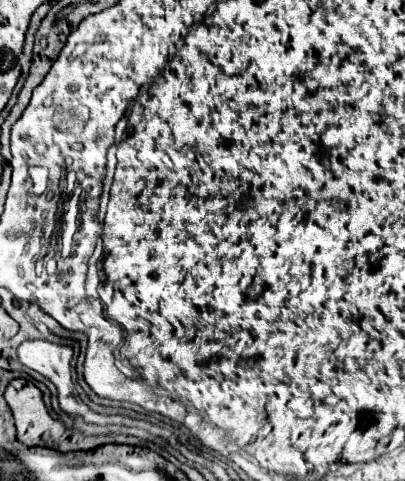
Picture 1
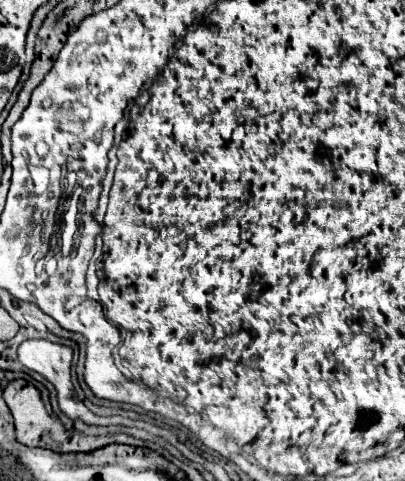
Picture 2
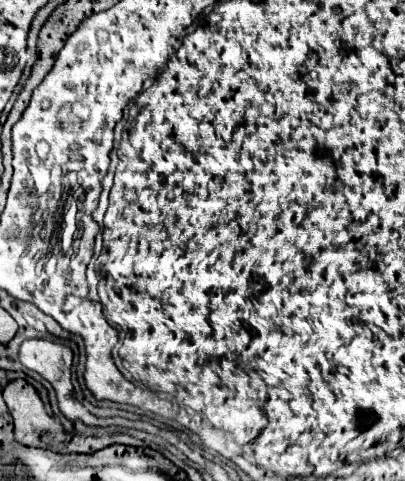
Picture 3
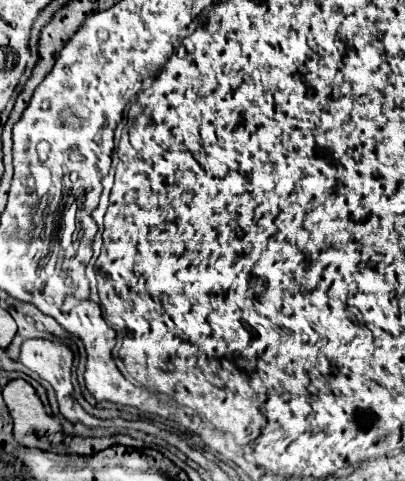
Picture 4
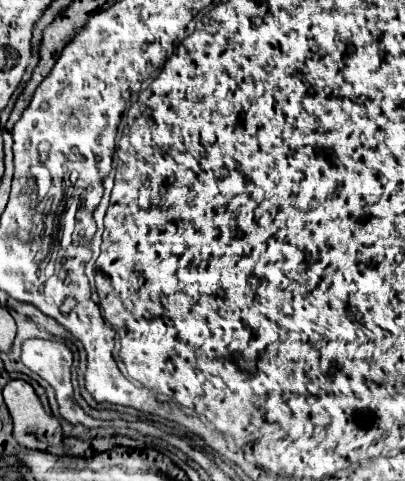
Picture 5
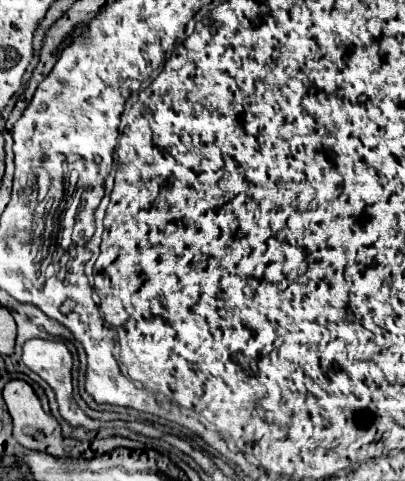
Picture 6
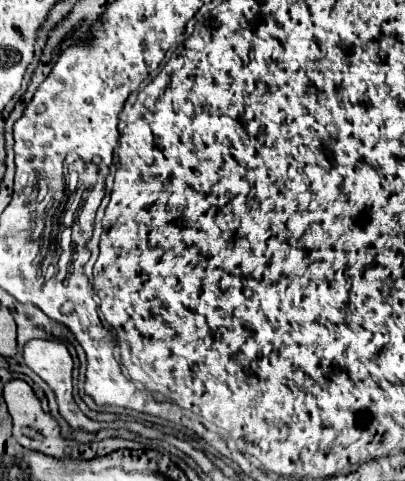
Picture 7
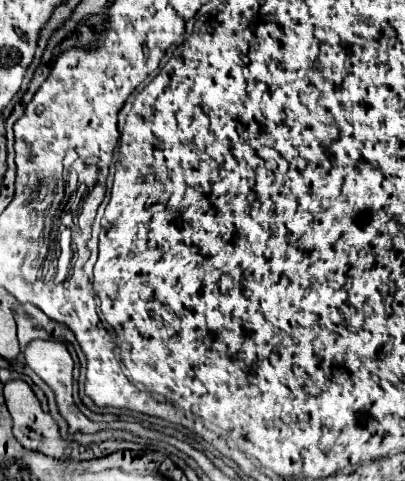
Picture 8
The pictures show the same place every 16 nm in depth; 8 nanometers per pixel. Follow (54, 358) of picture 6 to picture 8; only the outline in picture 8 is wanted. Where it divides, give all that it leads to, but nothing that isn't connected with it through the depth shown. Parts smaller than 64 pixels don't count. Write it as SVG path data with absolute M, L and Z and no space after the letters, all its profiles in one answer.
M34 340L34 342L24 350L24 356L26 356L26 364L28 364L28 366L52 388L52 392L56 394L58 410L60 410L62 418L68 422L70 434L76 434L76 432L96 434L98 430L104 428L104 424L96 424L96 422L88 420L88 418L78 410L78 406L76 406L74 400L72 400L72 370L74 370L74 360L72 360L68 348L66 348L62 342L54 342L54 340Z

